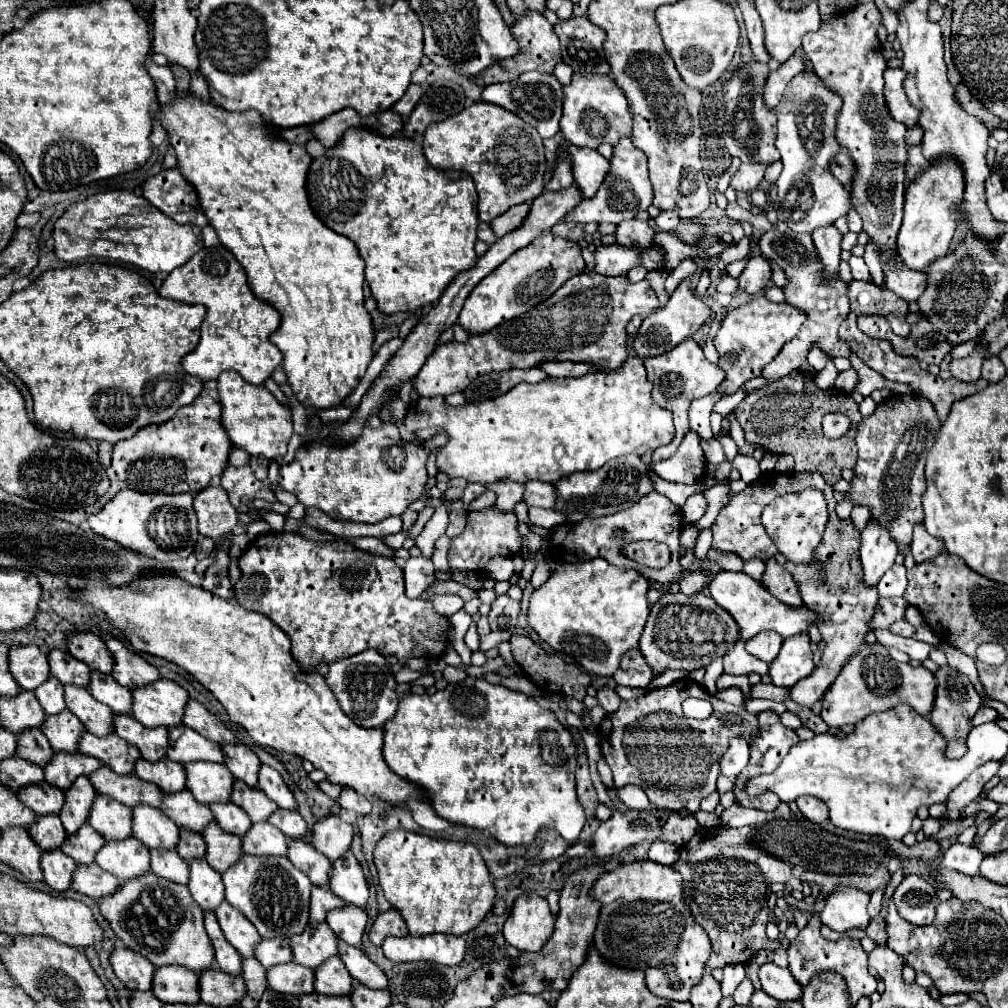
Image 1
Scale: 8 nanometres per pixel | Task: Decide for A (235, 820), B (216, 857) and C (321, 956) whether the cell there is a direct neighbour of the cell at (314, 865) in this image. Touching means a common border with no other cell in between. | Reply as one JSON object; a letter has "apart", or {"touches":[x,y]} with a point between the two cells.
{"A":"apart","B":"apart","C":"apart"}

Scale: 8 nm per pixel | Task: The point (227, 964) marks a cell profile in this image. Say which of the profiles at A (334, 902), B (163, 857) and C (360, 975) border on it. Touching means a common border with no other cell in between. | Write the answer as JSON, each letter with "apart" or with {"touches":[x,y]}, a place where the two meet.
{"A":"apart","B":"apart","C":"apart"}

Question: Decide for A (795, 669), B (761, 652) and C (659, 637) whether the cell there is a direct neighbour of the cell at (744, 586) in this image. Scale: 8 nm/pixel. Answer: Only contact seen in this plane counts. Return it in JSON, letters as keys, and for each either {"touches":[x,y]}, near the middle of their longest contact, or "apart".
{"A":{"touches":[795,634]},"B":{"touches":[765,630]},"C":{"touches":[726,610]}}

